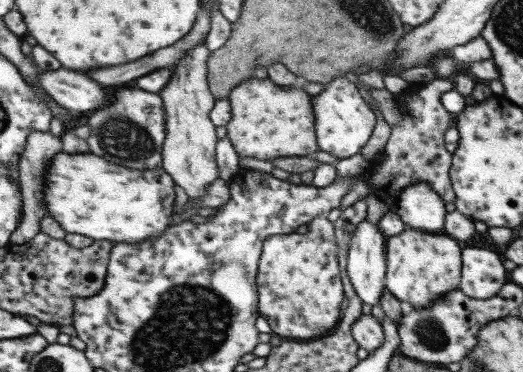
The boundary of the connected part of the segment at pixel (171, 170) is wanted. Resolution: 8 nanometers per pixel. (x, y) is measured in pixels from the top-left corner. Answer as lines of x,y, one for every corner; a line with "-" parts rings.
204,39
183,52
184,56
172,66
170,78
158,92
165,112
165,137
160,149
160,167
175,185
184,189
189,196
188,202
198,202
208,183
219,178
215,163
215,144
218,138
214,135
215,126
208,117
215,101
207,87
206,60
209,53

